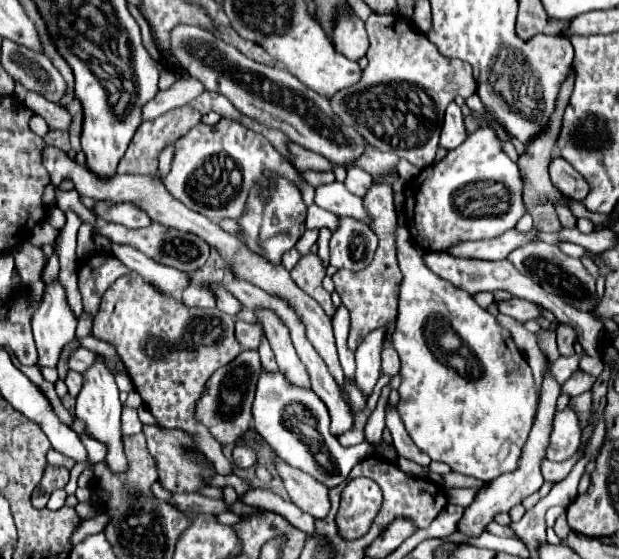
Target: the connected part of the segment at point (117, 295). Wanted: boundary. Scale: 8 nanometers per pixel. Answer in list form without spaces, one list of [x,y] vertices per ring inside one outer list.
[[[132,272],[128,278],[118,278],[104,292],[92,334],[116,346],[116,352],[132,378],[134,390],[140,392],[160,426],[188,432],[198,450],[212,458],[218,474],[232,474],[232,462],[222,454],[220,442],[216,442],[208,428],[194,418],[194,410],[210,376],[238,356],[234,318],[218,308],[202,310],[202,316],[196,316],[196,308],[188,308],[170,296],[164,298]]]

